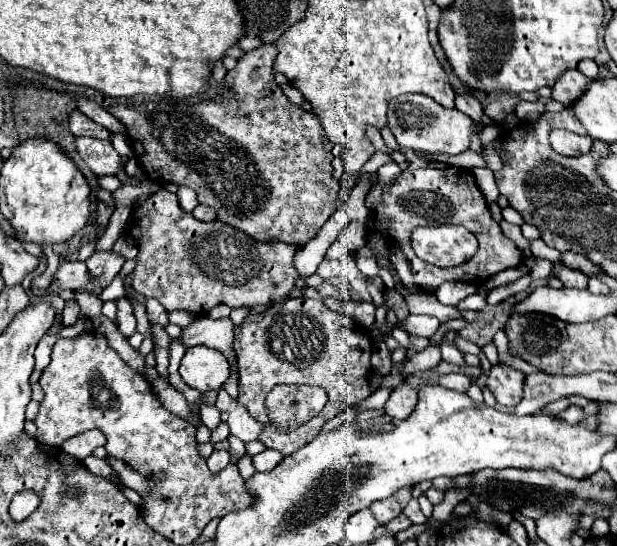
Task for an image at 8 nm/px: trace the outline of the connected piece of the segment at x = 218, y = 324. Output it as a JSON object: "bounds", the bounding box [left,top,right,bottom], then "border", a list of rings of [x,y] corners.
{"bounds":[181,317,235,371],"border":[[[197,317],[189,327],[183,329],[181,341],[187,347],[193,345],[205,345],[211,349],[221,351],[227,361],[229,361],[229,371],[235,371],[235,351],[233,351],[233,339],[235,339],[235,323],[225,317],[225,319],[209,319],[209,317]]]}

